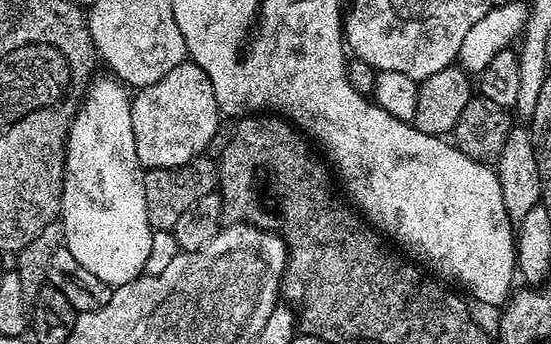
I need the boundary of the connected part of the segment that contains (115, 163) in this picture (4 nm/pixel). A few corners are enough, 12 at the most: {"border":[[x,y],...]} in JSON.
{"border":[[87,87],[66,135],[64,247],[111,289],[155,229],[131,97]]}

